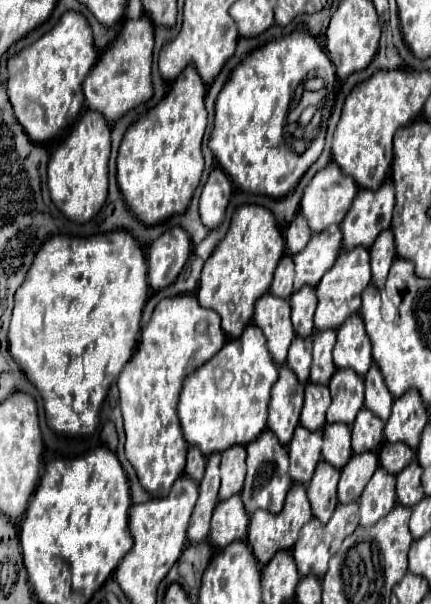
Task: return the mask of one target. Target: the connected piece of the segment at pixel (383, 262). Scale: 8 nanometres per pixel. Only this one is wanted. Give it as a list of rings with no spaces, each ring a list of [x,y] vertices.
[[[391,228],[381,232],[381,236],[377,236],[377,240],[369,248],[369,252],[371,252],[371,274],[373,274],[371,284],[375,284],[377,288],[383,288],[389,266],[395,258],[395,242],[393,242]]]

